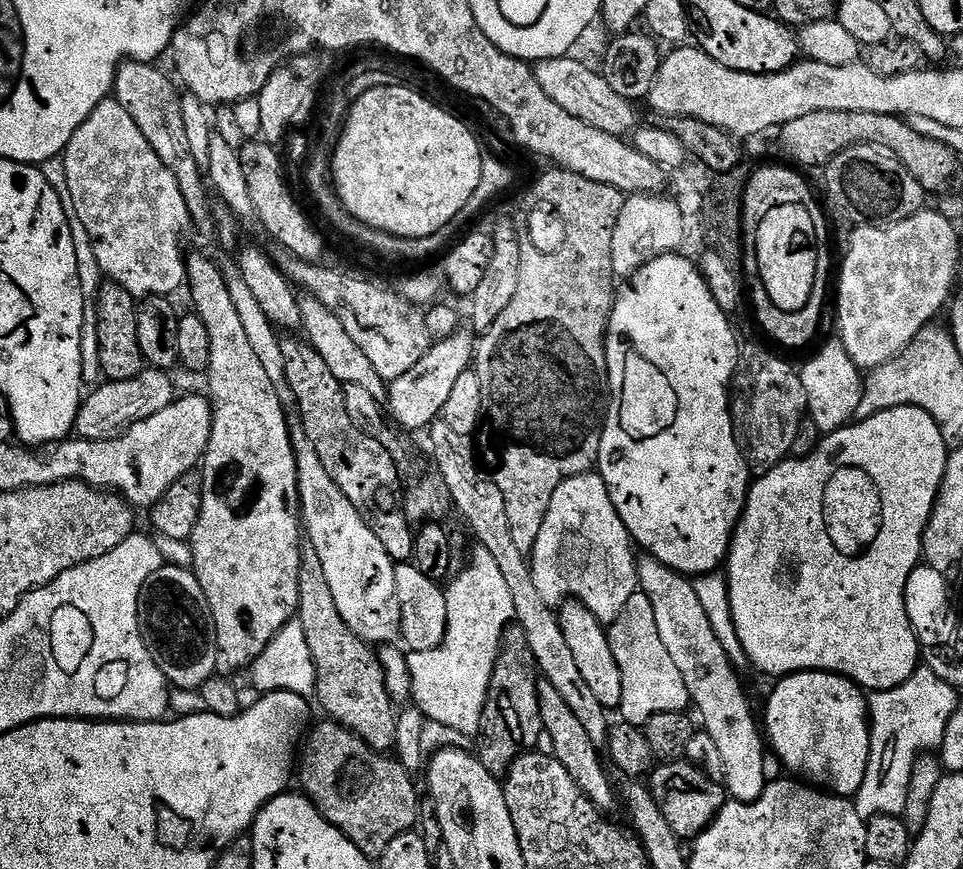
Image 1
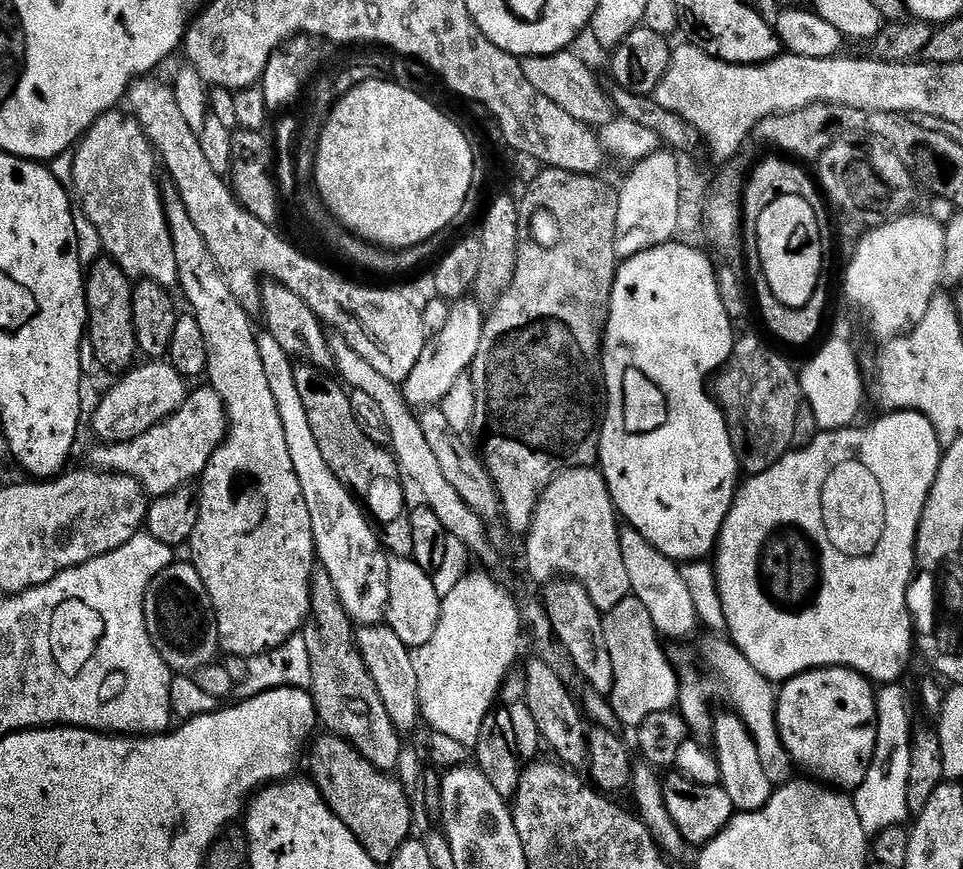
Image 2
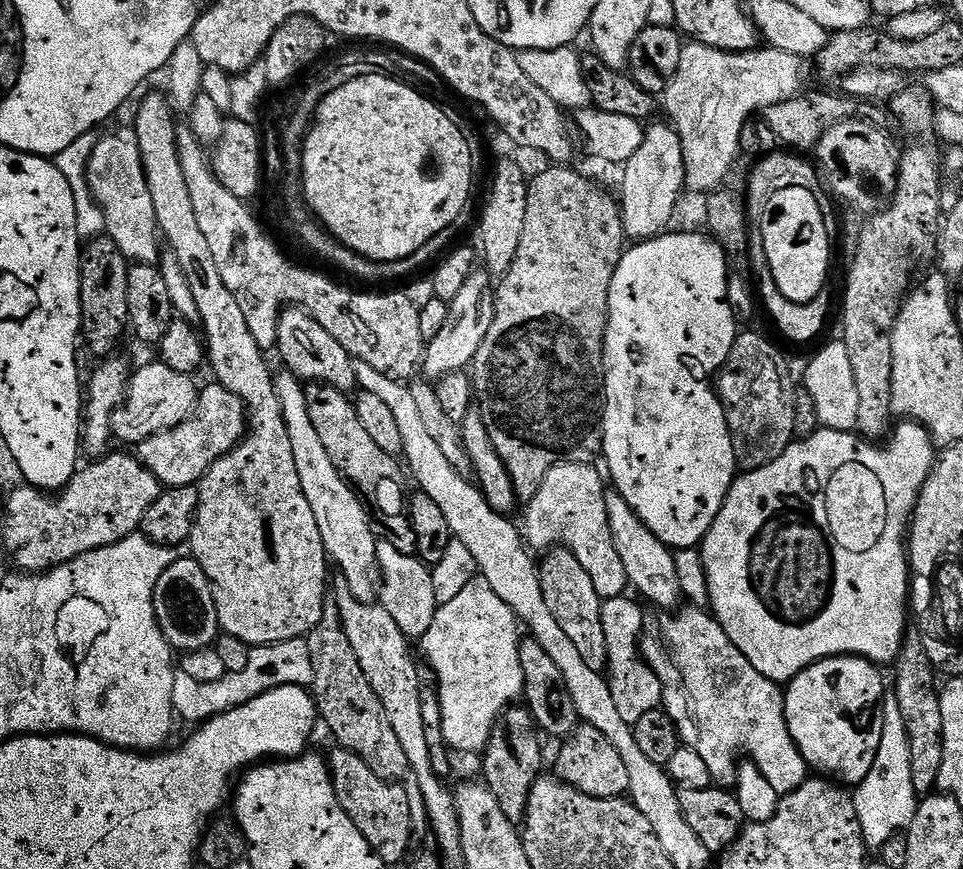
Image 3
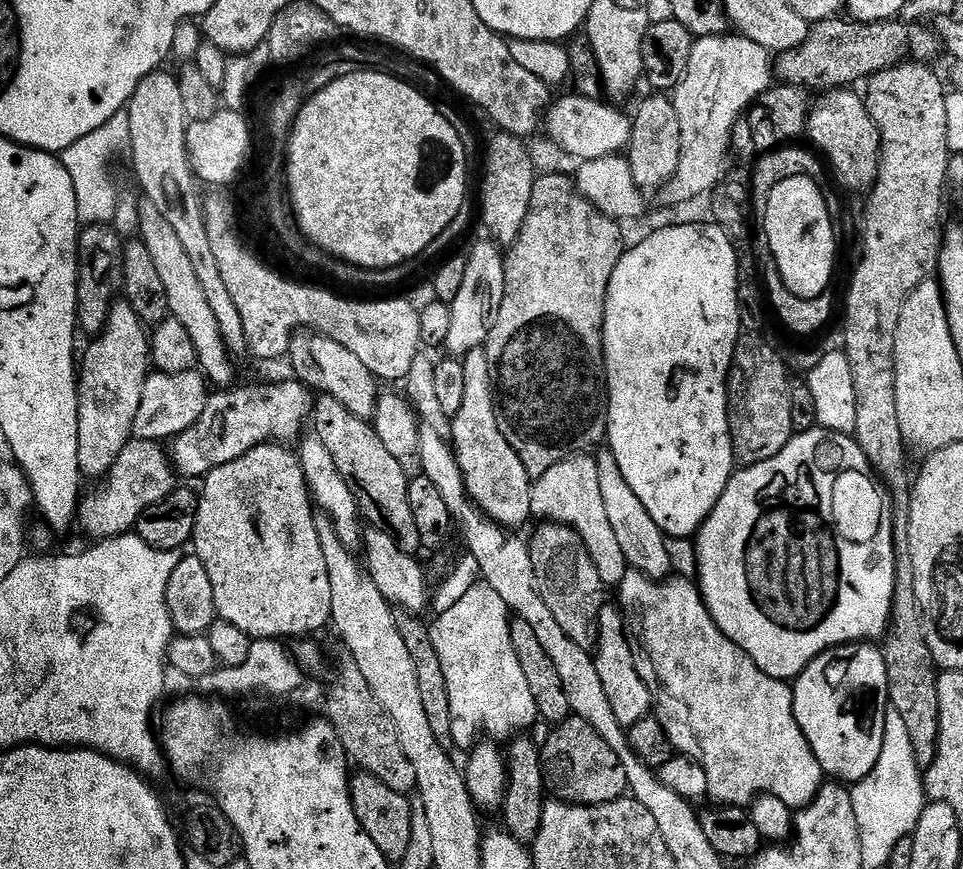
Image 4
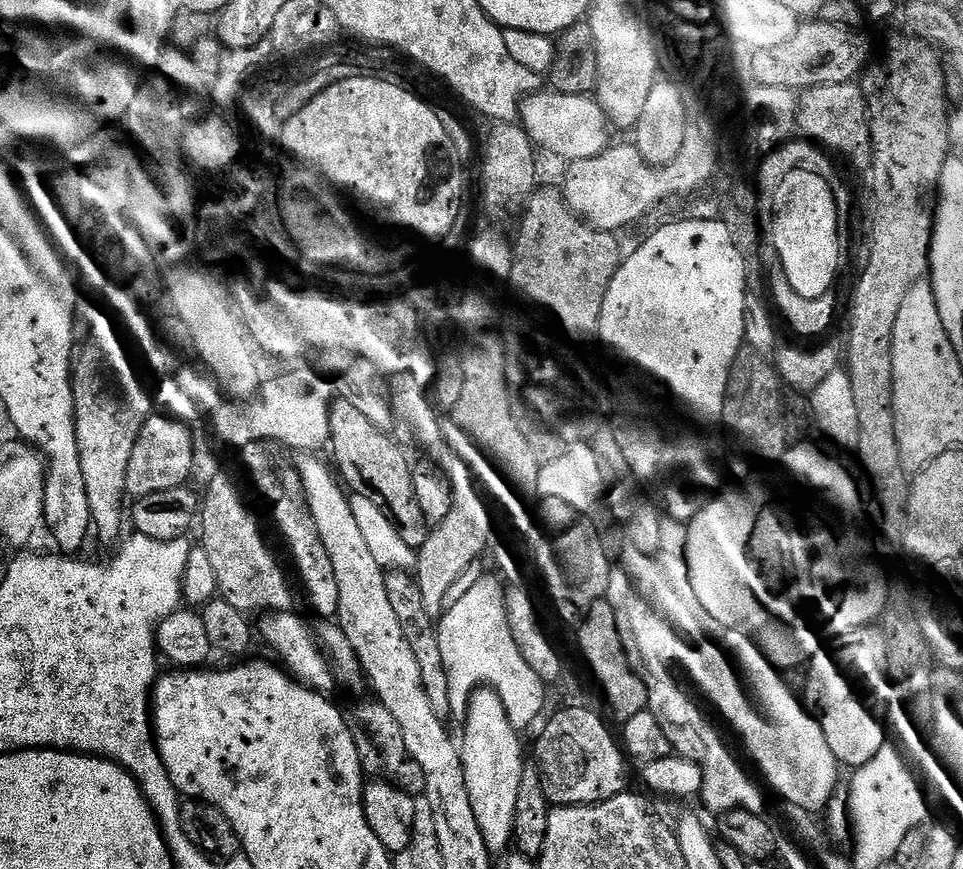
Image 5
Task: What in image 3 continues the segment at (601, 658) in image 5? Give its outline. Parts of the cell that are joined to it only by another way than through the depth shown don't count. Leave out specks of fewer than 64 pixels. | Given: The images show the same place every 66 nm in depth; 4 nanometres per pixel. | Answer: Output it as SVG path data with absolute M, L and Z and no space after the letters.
M625 594L605 600L600 606L602 630L606 630L606 650L608 651L606 675L610 694L614 694L614 703L620 717L633 726L638 722L638 718L650 714L650 710L660 708L664 698L660 680L640 651L640 637L644 634L646 612L645 609L640 609L639 603L641 604L639 599Z

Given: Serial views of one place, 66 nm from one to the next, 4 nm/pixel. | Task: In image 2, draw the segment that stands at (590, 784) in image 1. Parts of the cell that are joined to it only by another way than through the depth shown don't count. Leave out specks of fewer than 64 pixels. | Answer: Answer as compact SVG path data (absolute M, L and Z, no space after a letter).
M532 658L532 661L522 669L526 682L526 698L530 706L530 714L534 714L534 723L538 725L540 739L545 745L552 747L552 752L559 763L572 770L580 770L588 763L588 732L586 717L581 703L572 697L565 677L556 673L545 660Z

